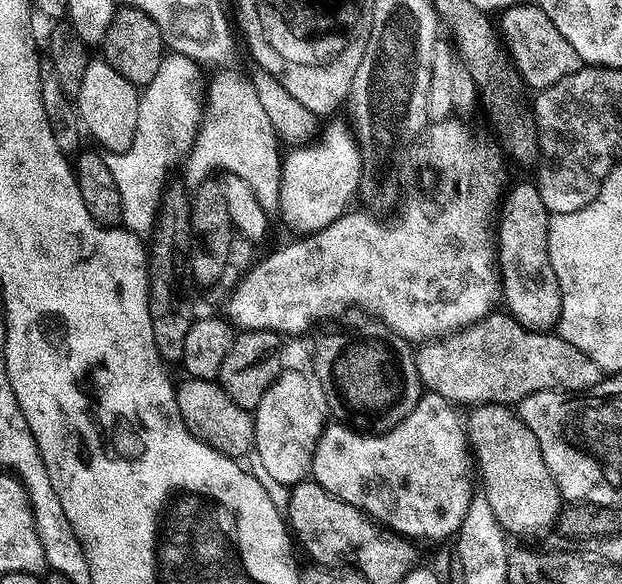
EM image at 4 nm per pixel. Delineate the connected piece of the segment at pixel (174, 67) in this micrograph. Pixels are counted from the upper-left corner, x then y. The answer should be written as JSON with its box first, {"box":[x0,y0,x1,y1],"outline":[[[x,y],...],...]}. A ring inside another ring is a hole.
{"box":[104,52,207,237],"outline":[[[169,52],[165,55],[159,62],[159,74],[140,89],[138,128],[130,148],[122,153],[104,153],[107,170],[111,170],[111,178],[115,178],[115,186],[119,186],[121,224],[134,236],[148,237],[158,227],[163,197],[167,192],[165,183],[181,152],[165,124],[172,120],[186,120],[197,126],[205,114],[207,76],[201,72],[204,72],[202,65],[183,54]]]}

